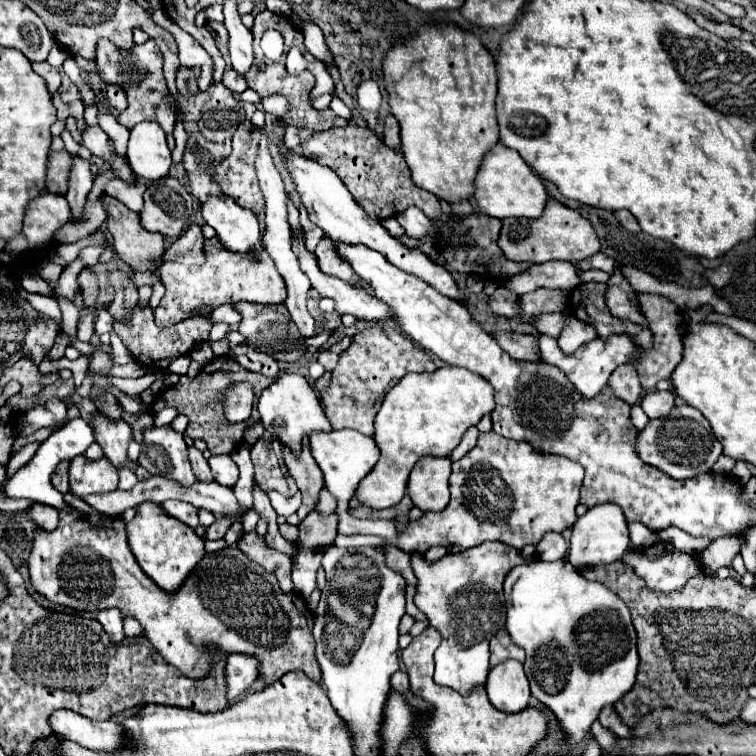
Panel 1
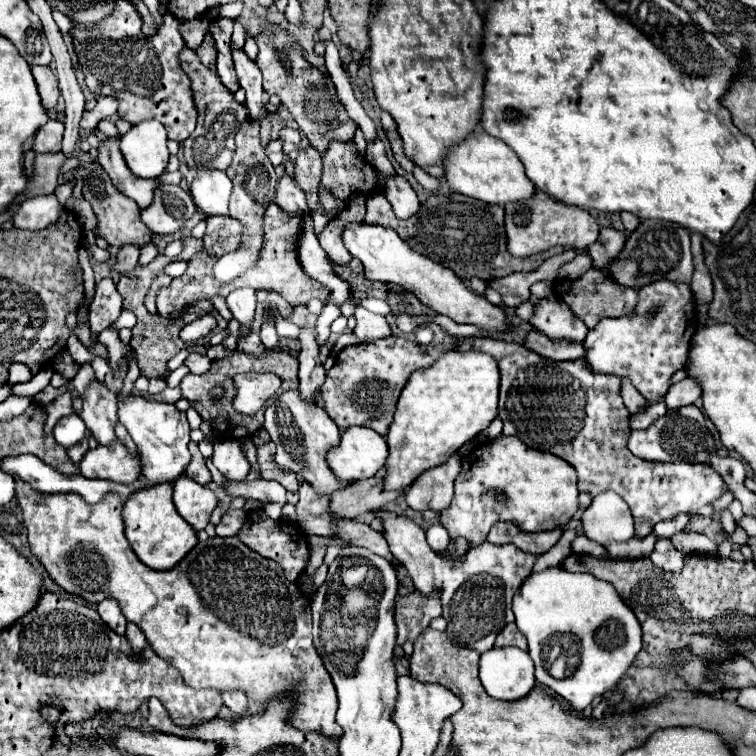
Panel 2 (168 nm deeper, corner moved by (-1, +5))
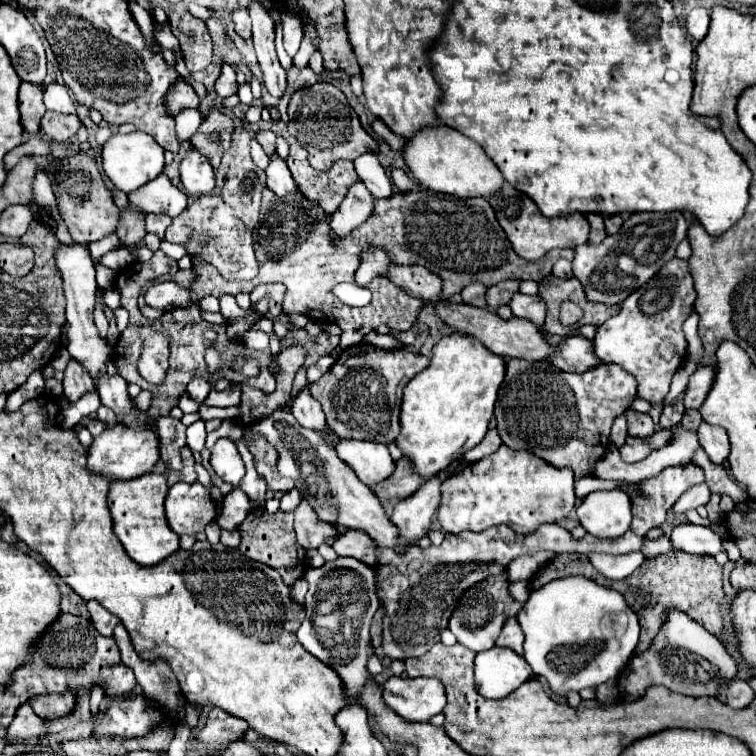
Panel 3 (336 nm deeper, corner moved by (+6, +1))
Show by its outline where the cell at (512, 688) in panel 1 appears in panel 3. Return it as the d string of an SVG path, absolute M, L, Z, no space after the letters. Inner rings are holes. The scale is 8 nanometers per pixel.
M493 646L475 658L475 686L483 698L505 698L531 676L525 658L509 648Z

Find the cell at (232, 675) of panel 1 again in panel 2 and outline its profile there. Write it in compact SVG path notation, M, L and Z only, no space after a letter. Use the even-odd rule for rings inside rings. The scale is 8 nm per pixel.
M230 690L230 692L222 692L222 700L224 700L224 706L228 706L234 714L242 714L248 706L248 700L246 700L246 694L242 690Z

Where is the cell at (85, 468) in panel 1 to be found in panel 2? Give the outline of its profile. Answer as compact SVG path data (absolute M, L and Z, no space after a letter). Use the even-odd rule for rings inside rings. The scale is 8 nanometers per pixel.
M120 442L108 444L108 448L96 446L94 450L88 450L80 460L80 474L84 478L130 484L136 480L136 476L140 476L140 460L128 454Z

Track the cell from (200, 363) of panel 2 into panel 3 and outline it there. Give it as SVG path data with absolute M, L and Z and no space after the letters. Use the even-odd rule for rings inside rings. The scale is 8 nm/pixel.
M193 378L187 386L187 394L189 398L193 398L195 402L203 402L207 398L207 394L211 392L211 386L209 382L205 382L203 378Z

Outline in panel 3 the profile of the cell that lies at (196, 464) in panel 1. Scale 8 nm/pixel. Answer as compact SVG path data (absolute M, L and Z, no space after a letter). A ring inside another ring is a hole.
M187 446L181 448L181 458L183 458L183 470L179 470L179 472L169 470L169 472L165 474L169 486L173 486L175 482L195 482L195 480L197 480L195 460L193 460L193 454L191 454L191 450L189 450Z

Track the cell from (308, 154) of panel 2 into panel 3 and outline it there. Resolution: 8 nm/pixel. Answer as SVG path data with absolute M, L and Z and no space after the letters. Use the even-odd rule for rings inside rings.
M297 142L291 144L287 164L293 180L297 182L297 188L309 200L319 204L327 214L337 212L349 186L357 182L357 174L353 172L353 164L349 160L339 160L329 172L317 172L309 166L307 152Z

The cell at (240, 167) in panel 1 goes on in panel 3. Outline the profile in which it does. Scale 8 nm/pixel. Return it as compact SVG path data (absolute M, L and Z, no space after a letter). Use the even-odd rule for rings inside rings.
M237 126L231 138L231 148L223 154L221 166L215 172L215 188L199 196L181 216L173 218L165 240L187 248L189 256L199 256L213 264L225 280L251 280L257 276L257 260L253 252L251 230L259 220L261 192L265 174L249 156L249 142L255 134L247 126Z

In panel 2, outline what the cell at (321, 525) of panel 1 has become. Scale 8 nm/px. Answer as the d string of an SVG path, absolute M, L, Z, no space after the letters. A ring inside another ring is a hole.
M376 474L368 480L358 480L342 490L336 490L330 496L330 516L334 522L356 520L358 516L382 508L398 496L400 492L384 492L382 474Z

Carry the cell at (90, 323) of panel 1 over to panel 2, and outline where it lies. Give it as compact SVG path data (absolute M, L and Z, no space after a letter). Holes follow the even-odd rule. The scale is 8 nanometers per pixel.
M104 278L96 284L96 294L90 304L90 330L100 334L114 322L122 312L123 299L112 278Z

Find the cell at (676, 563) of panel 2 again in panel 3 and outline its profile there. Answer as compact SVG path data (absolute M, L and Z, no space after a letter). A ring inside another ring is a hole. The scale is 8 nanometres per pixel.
M663 536L663 538L659 538L659 540L645 540L645 546L643 546L645 556L657 556L657 554L669 552L669 550L671 550L669 536Z

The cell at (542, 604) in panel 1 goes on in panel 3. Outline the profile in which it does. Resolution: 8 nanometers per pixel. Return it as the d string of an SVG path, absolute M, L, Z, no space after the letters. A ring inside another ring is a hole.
M567 576L551 580L539 590L531 592L525 608L517 614L517 620L525 632L525 660L539 678L545 678L555 696L567 696L569 690L581 690L587 686L599 686L617 678L627 666L639 640L639 620L629 608L621 592L599 586L585 576Z

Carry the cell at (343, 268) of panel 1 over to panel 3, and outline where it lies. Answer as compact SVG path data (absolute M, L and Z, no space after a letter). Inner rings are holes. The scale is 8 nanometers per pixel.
M355 182L345 200L341 202L339 210L331 216L331 228L335 232L335 236L343 238L347 236L353 228L357 228L359 224L363 224L371 214L373 214L373 194L365 188L363 182Z

